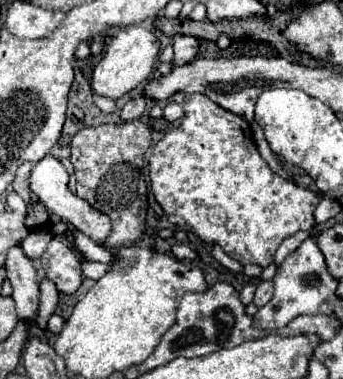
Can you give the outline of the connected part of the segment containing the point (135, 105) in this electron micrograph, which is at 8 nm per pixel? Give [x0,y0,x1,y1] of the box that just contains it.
[121,96,147,122]

